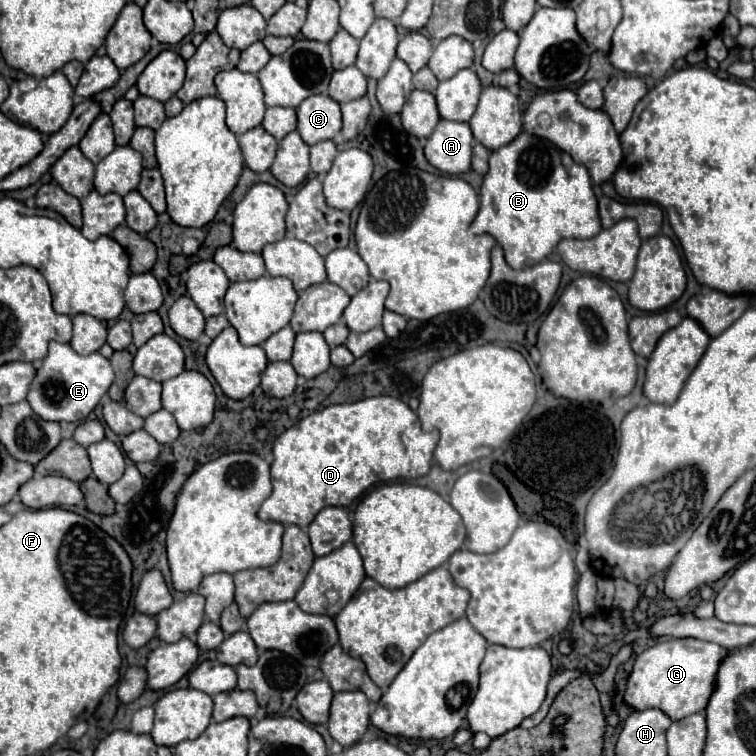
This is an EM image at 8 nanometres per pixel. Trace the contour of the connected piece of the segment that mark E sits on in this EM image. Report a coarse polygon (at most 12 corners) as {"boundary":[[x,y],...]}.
{"boundary":[[50,342],[28,402],[42,420],[82,422],[114,372],[100,352]]}

